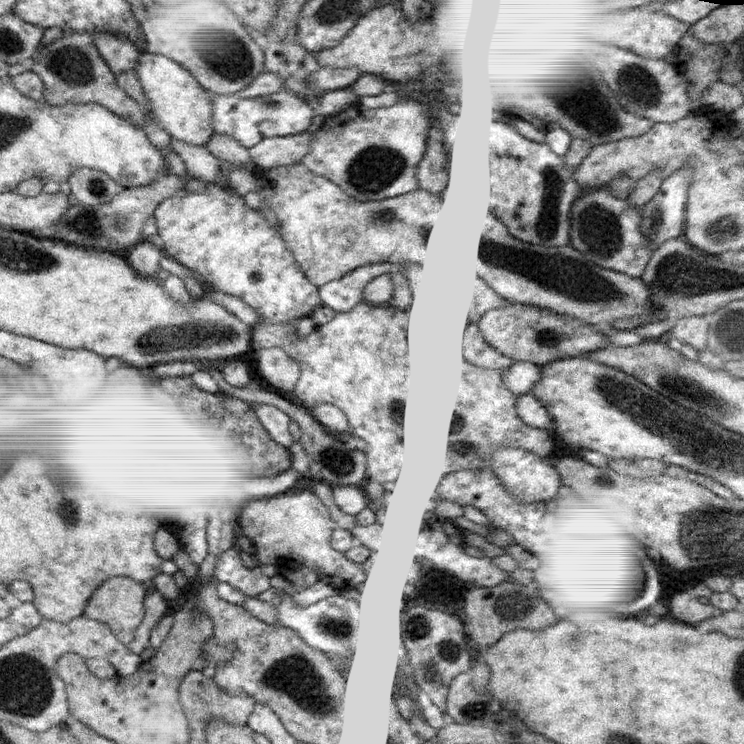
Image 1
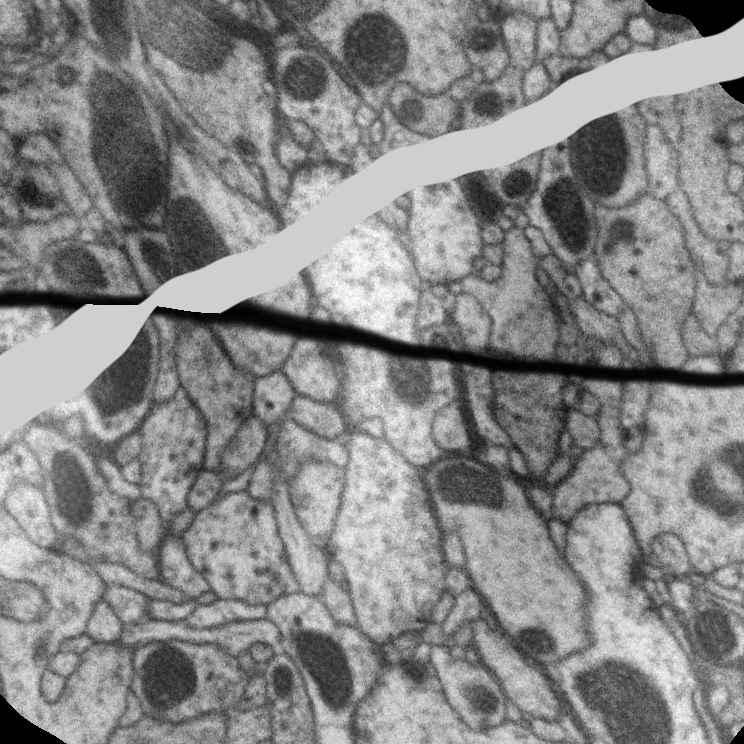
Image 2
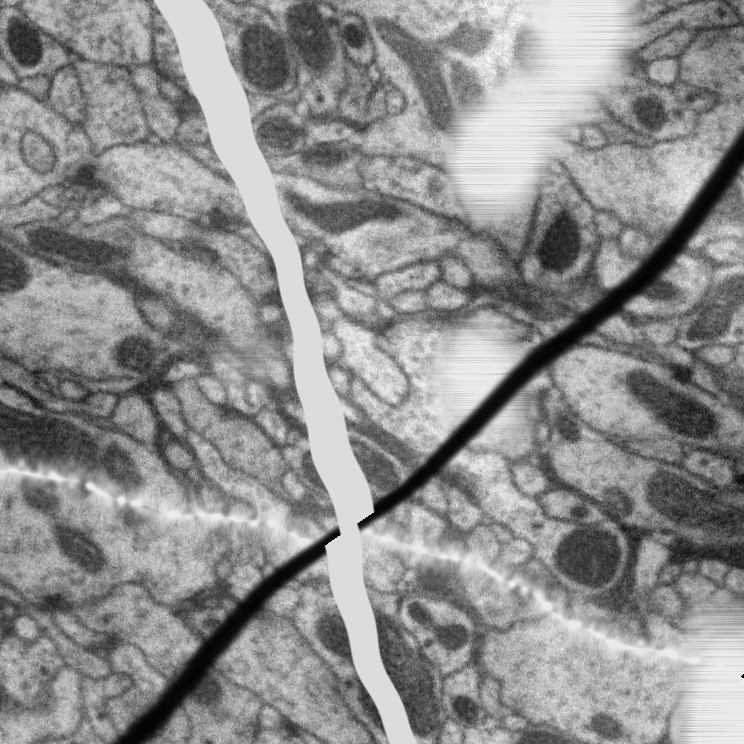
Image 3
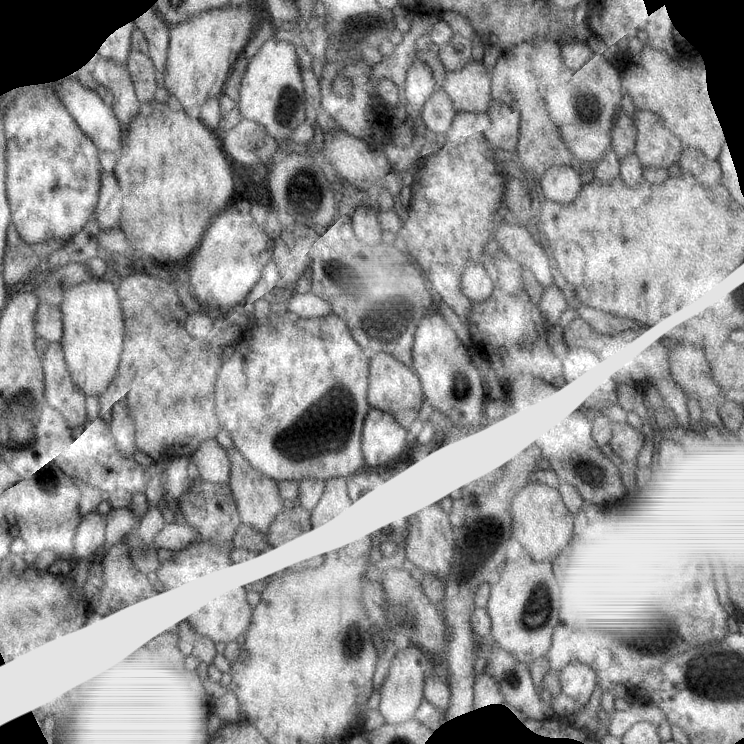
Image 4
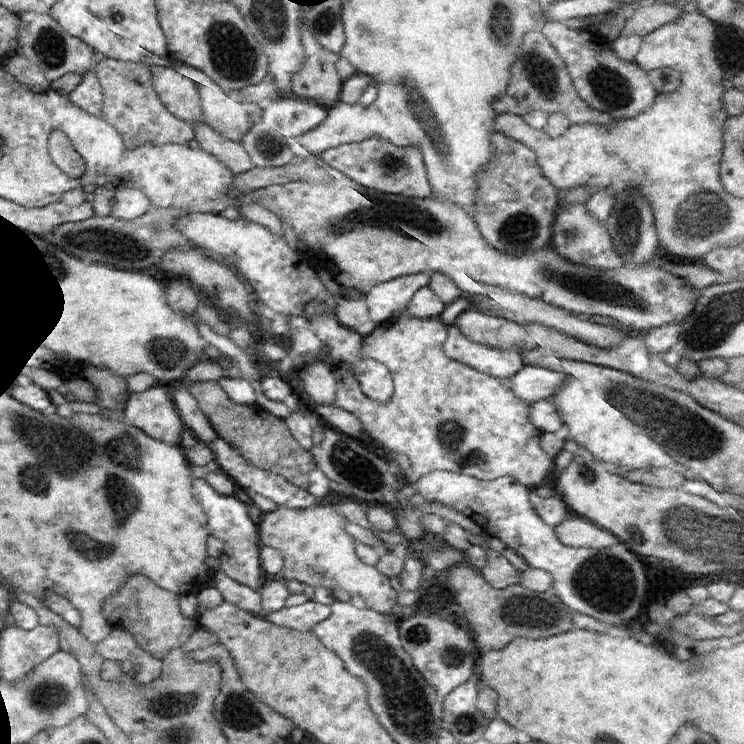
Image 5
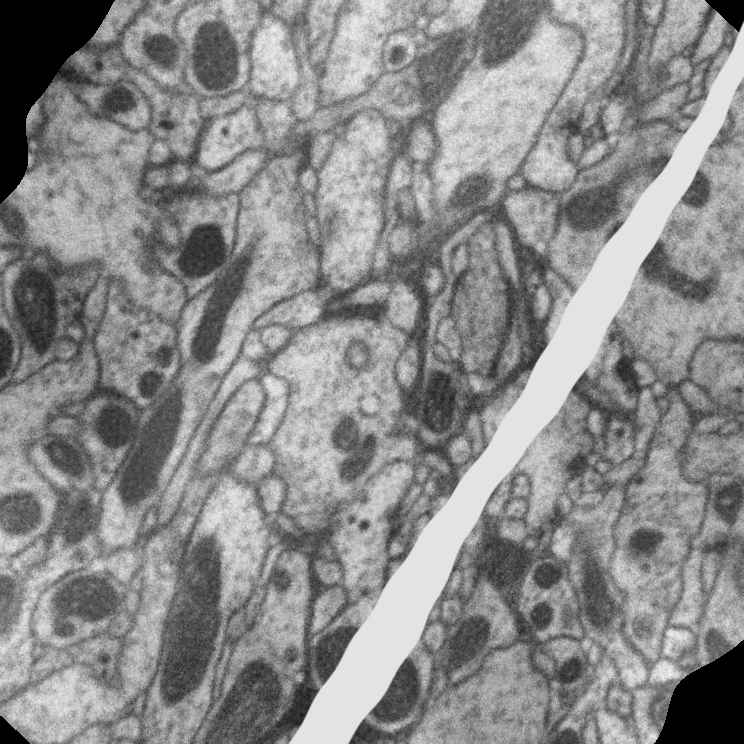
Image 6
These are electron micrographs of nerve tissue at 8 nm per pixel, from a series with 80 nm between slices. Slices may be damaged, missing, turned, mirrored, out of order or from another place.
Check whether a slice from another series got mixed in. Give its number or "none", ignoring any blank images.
4

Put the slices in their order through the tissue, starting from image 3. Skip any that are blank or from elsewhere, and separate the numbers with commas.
3, 5, 6, 1, 2

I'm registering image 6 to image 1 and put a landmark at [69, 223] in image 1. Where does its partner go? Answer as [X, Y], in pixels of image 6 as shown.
[442, 54]

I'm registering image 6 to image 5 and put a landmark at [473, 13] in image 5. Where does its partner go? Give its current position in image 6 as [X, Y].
[34, 213]

